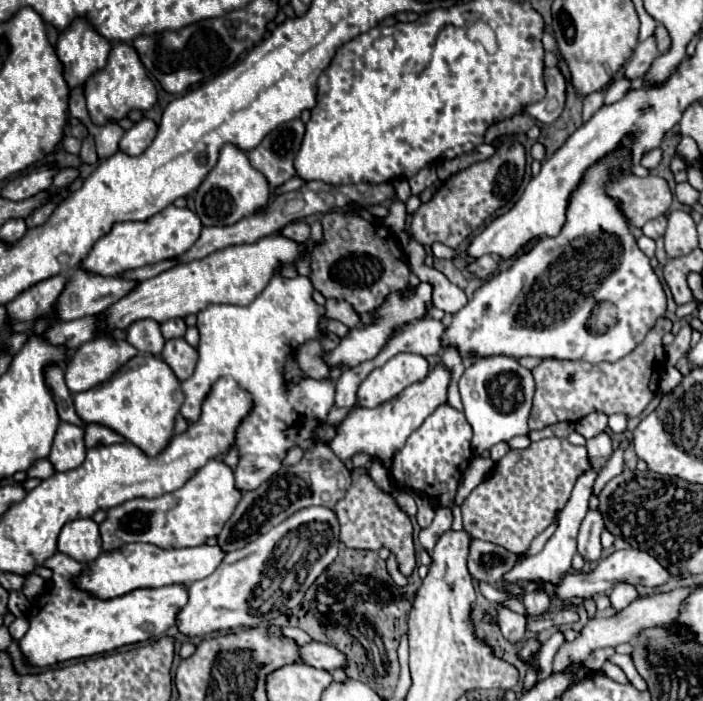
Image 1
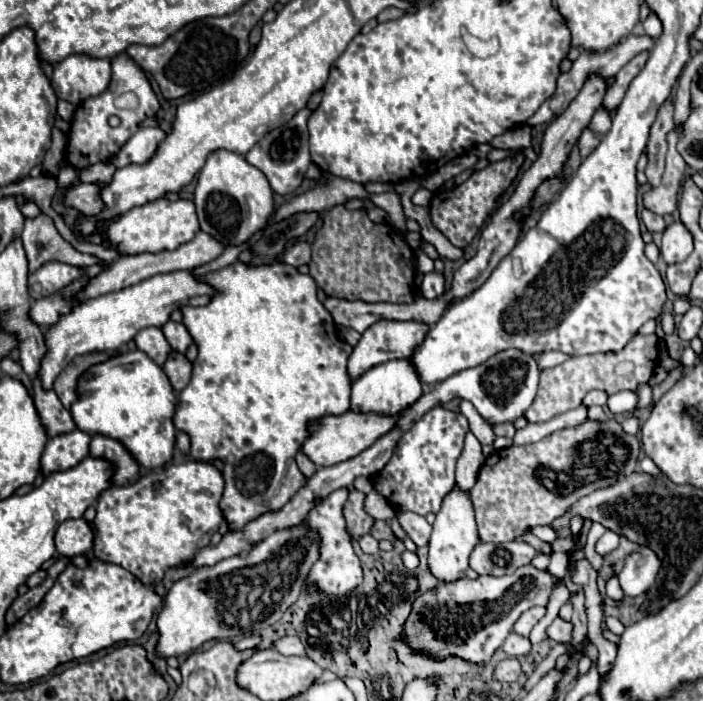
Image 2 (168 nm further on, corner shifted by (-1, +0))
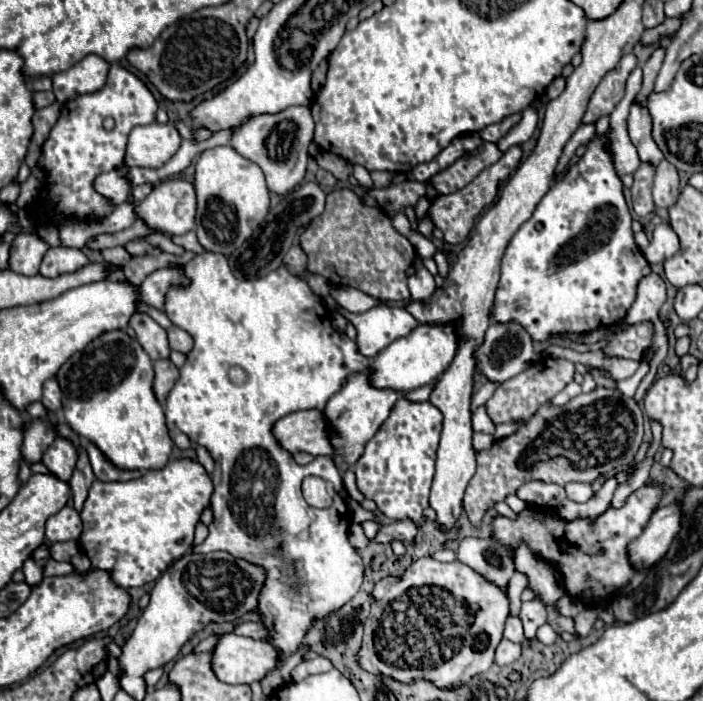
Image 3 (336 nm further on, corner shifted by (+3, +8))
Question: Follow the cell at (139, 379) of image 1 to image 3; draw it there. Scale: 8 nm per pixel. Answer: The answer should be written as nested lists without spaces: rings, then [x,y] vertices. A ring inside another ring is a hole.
[[[122,329],[106,331],[98,335],[90,345],[86,345],[86,349],[74,353],[56,373],[56,381],[62,389],[64,421],[80,437],[94,441],[94,445],[102,449],[102,455],[118,469],[162,469],[162,465],[166,465],[170,459],[172,439],[166,429],[164,409],[152,393],[152,379],[152,361],[142,345]]]

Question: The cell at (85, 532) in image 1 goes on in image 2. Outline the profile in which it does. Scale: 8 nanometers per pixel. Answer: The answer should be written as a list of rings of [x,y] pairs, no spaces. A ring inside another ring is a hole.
[[[68,519],[56,529],[56,551],[62,557],[88,555],[94,549],[94,531],[86,519]]]

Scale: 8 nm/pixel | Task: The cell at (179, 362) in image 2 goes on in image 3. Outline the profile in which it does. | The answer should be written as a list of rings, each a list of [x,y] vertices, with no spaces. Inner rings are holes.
[[[160,359],[154,363],[154,383],[152,383],[152,389],[154,389],[154,395],[156,399],[164,405],[166,403],[166,397],[170,393],[170,389],[174,387],[178,379],[178,369],[172,365],[170,359]]]

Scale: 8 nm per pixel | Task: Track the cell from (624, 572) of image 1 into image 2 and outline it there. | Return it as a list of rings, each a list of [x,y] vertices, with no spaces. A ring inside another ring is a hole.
[[[524,565],[522,569],[516,569],[516,573],[510,575],[510,577],[478,577],[476,581],[472,581],[472,579],[458,579],[458,581],[454,581],[454,583],[440,583],[440,585],[436,587],[436,591],[424,593],[424,595],[420,595],[420,597],[414,601],[412,613],[410,613],[410,617],[408,617],[406,625],[404,625],[404,631],[406,631],[406,635],[408,635],[408,643],[410,643],[412,647],[416,647],[416,649],[426,649],[426,651],[430,651],[430,653],[432,653],[434,657],[438,657],[438,659],[444,659],[444,657],[448,657],[448,655],[460,655],[460,657],[464,657],[464,659],[468,659],[468,661],[472,661],[472,663],[486,663],[486,661],[494,655],[494,651],[504,643],[504,639],[506,639],[506,635],[512,631],[516,619],[518,619],[526,609],[530,609],[530,607],[534,607],[534,605],[542,605],[542,607],[548,605],[550,595],[552,595],[552,587],[554,587],[558,581],[560,581],[560,579],[556,579],[550,571],[540,571],[540,569],[536,569],[534,565]]]

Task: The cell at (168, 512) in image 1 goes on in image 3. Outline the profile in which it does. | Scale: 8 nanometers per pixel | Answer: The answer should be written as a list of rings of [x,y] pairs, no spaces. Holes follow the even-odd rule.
[[[174,459],[164,469],[126,483],[94,481],[80,511],[84,525],[78,539],[80,551],[92,561],[92,571],[108,571],[122,589],[152,583],[172,561],[192,549],[194,527],[202,509],[210,505],[212,491],[210,475],[190,459]]]

